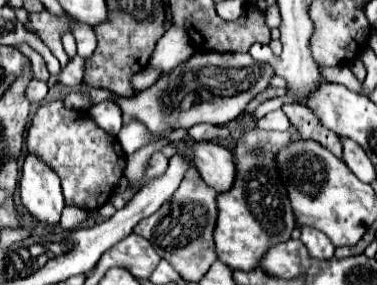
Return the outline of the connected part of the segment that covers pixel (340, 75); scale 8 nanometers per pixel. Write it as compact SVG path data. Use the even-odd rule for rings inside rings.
M341 65L341 67L321 67L321 75L327 79L327 81L337 81L337 83L343 83L347 85L351 91L361 91L361 83L357 81L357 77L351 73L351 69L347 65Z

